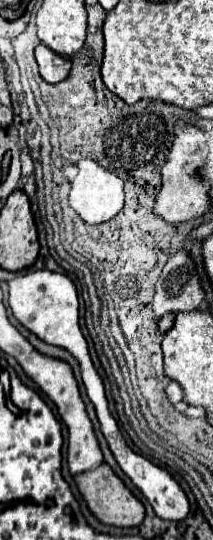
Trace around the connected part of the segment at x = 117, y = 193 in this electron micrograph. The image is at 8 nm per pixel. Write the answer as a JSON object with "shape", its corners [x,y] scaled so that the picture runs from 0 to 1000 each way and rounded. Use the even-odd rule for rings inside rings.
{"shape":[[[385,294],[357,306],[376,317],[347,328],[338,350],[329,350],[338,387],[423,417],[460,417],[545,402],[582,387],[582,335],[432,294]]]}

